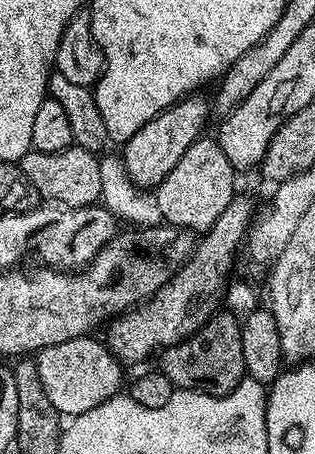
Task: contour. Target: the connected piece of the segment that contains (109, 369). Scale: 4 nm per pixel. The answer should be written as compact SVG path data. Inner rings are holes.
M86 335L67 339L67 343L55 343L55 347L47 347L36 354L43 391L47 391L47 399L51 399L55 411L66 418L83 415L83 411L91 411L91 407L99 407L99 403L122 392L123 365L114 357L104 340L96 341L95 338L96 336Z

